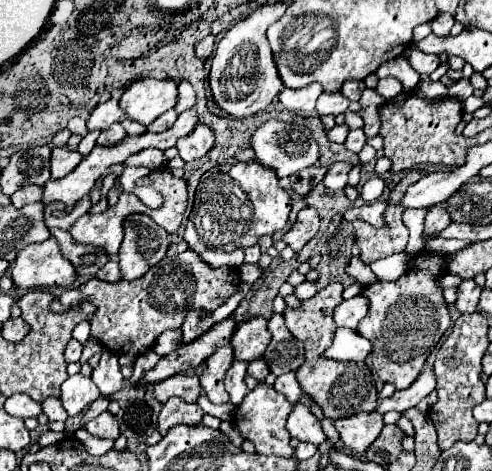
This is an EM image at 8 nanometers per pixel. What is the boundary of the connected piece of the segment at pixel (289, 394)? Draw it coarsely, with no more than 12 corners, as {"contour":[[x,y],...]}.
{"contour":[[295,372],[281,374],[277,388],[291,404],[303,396]]}

